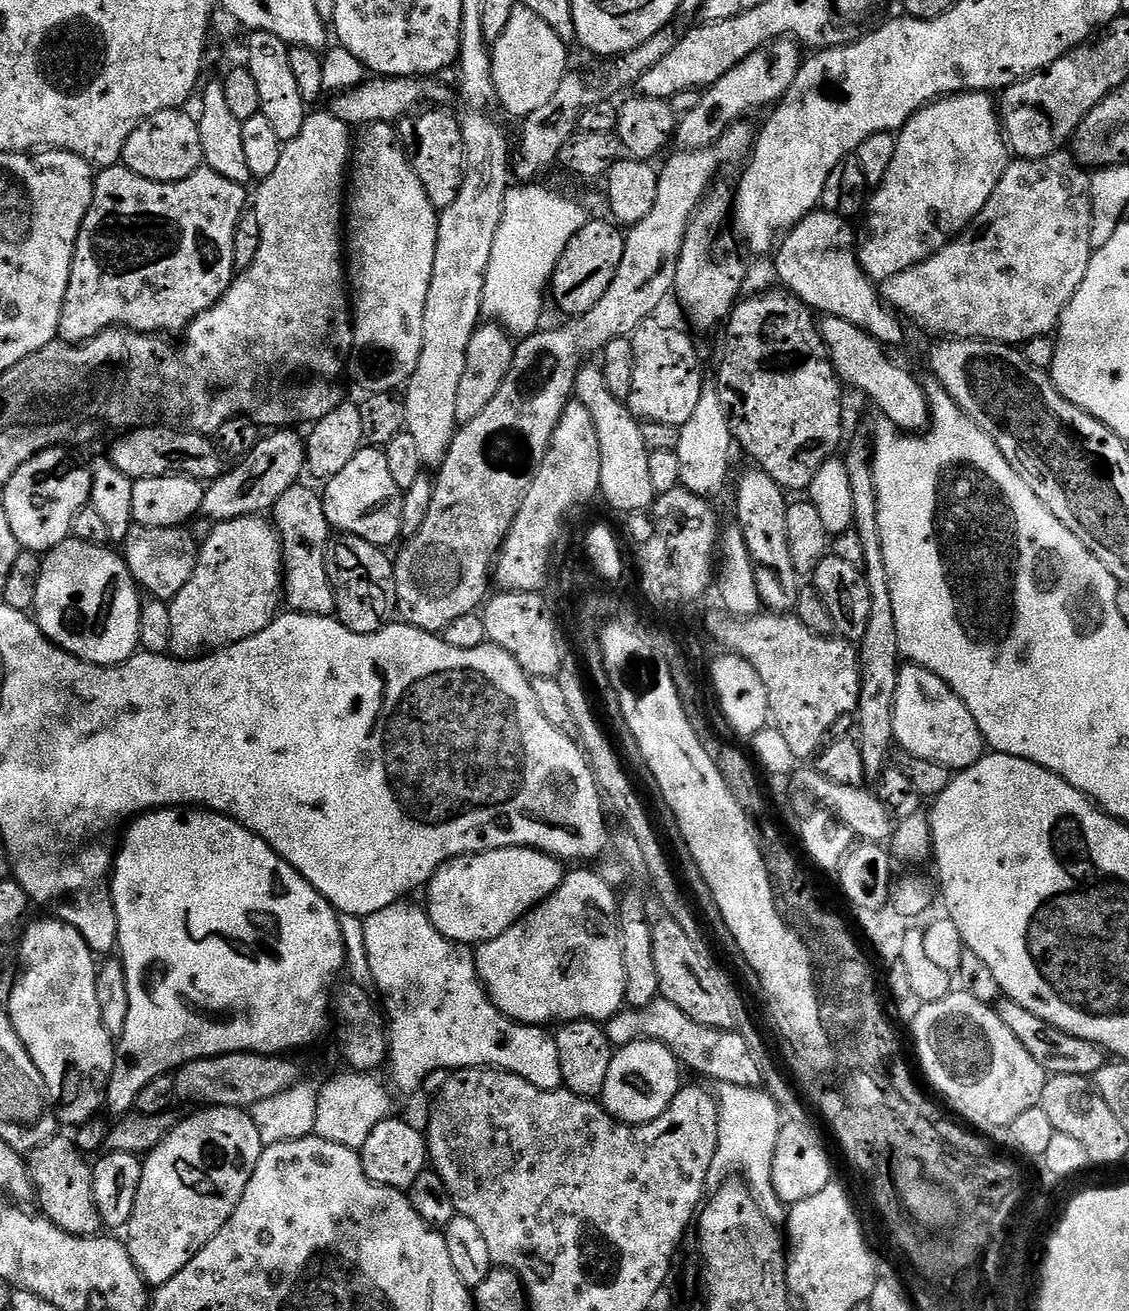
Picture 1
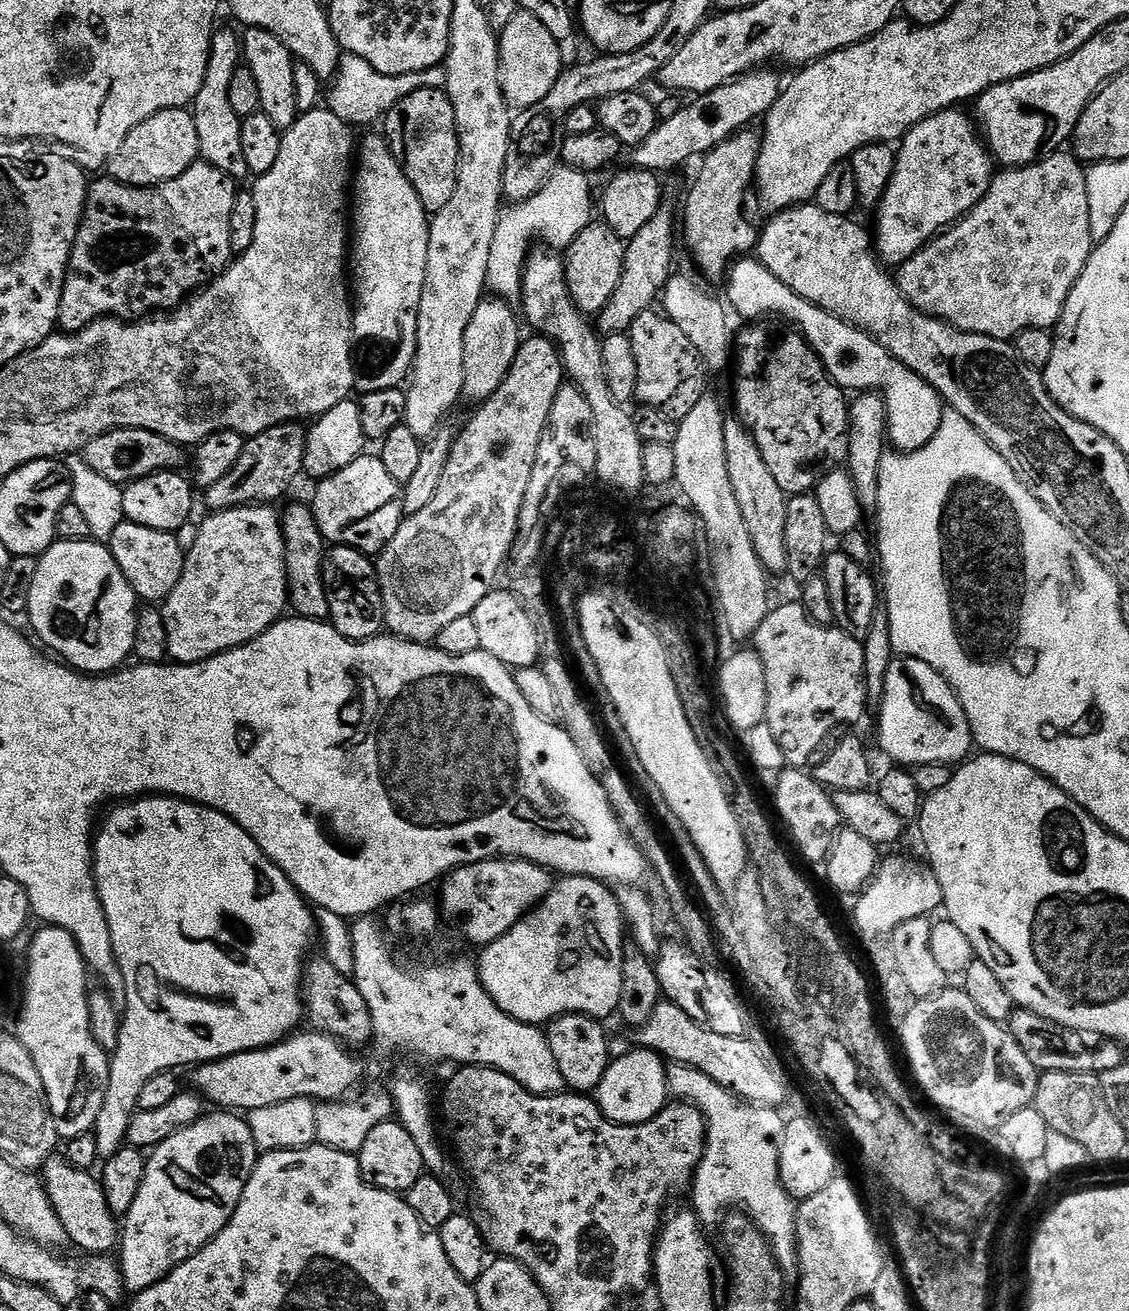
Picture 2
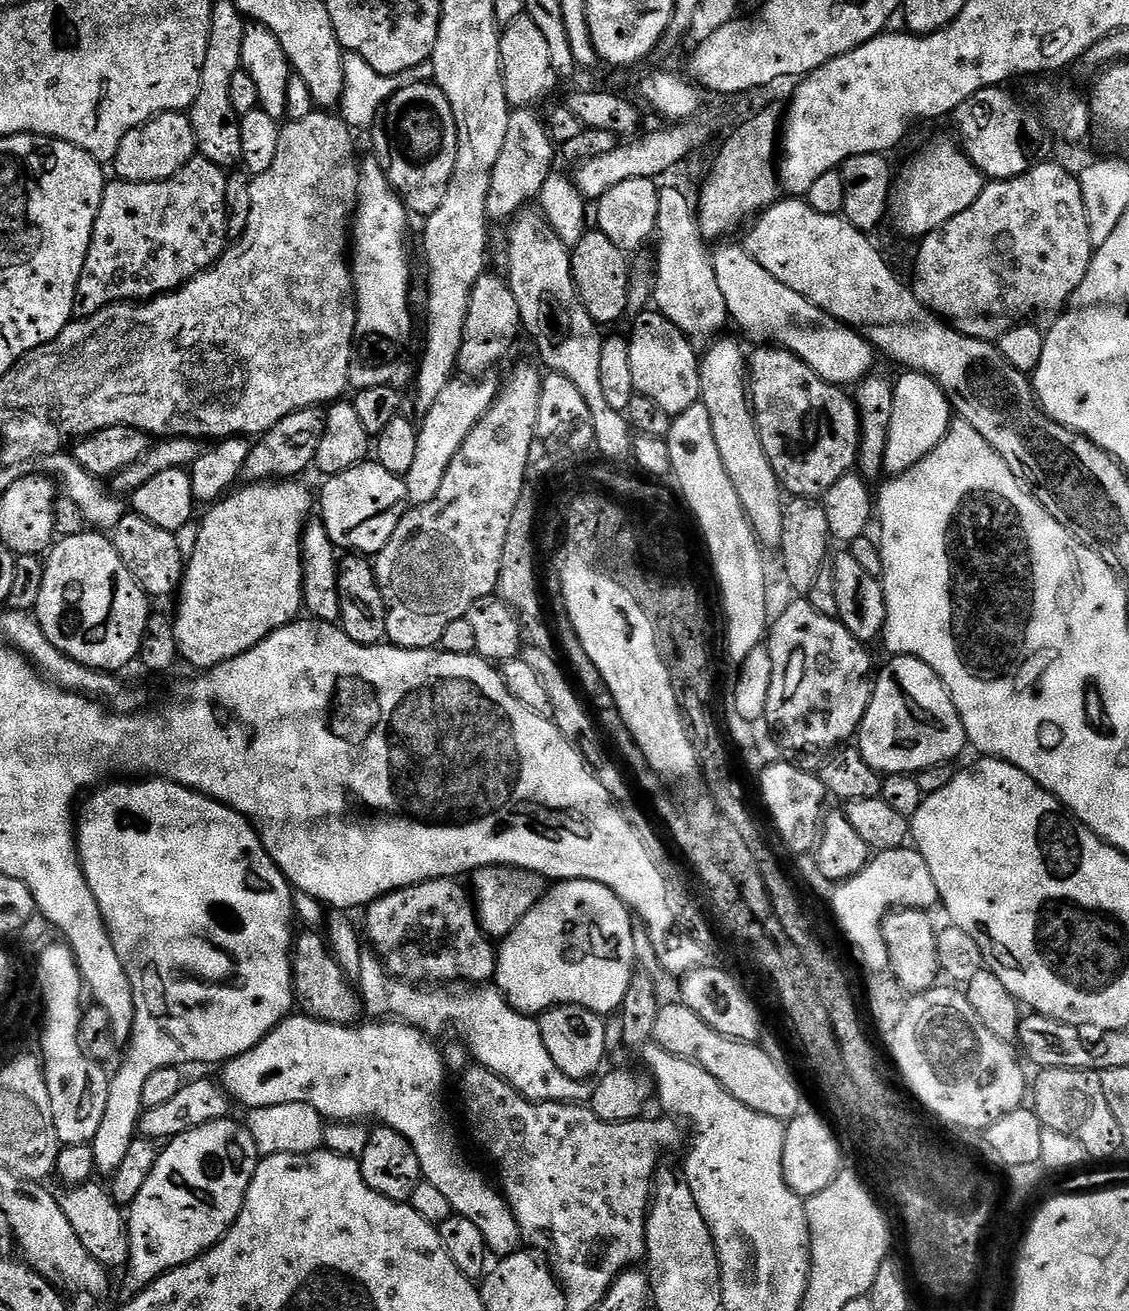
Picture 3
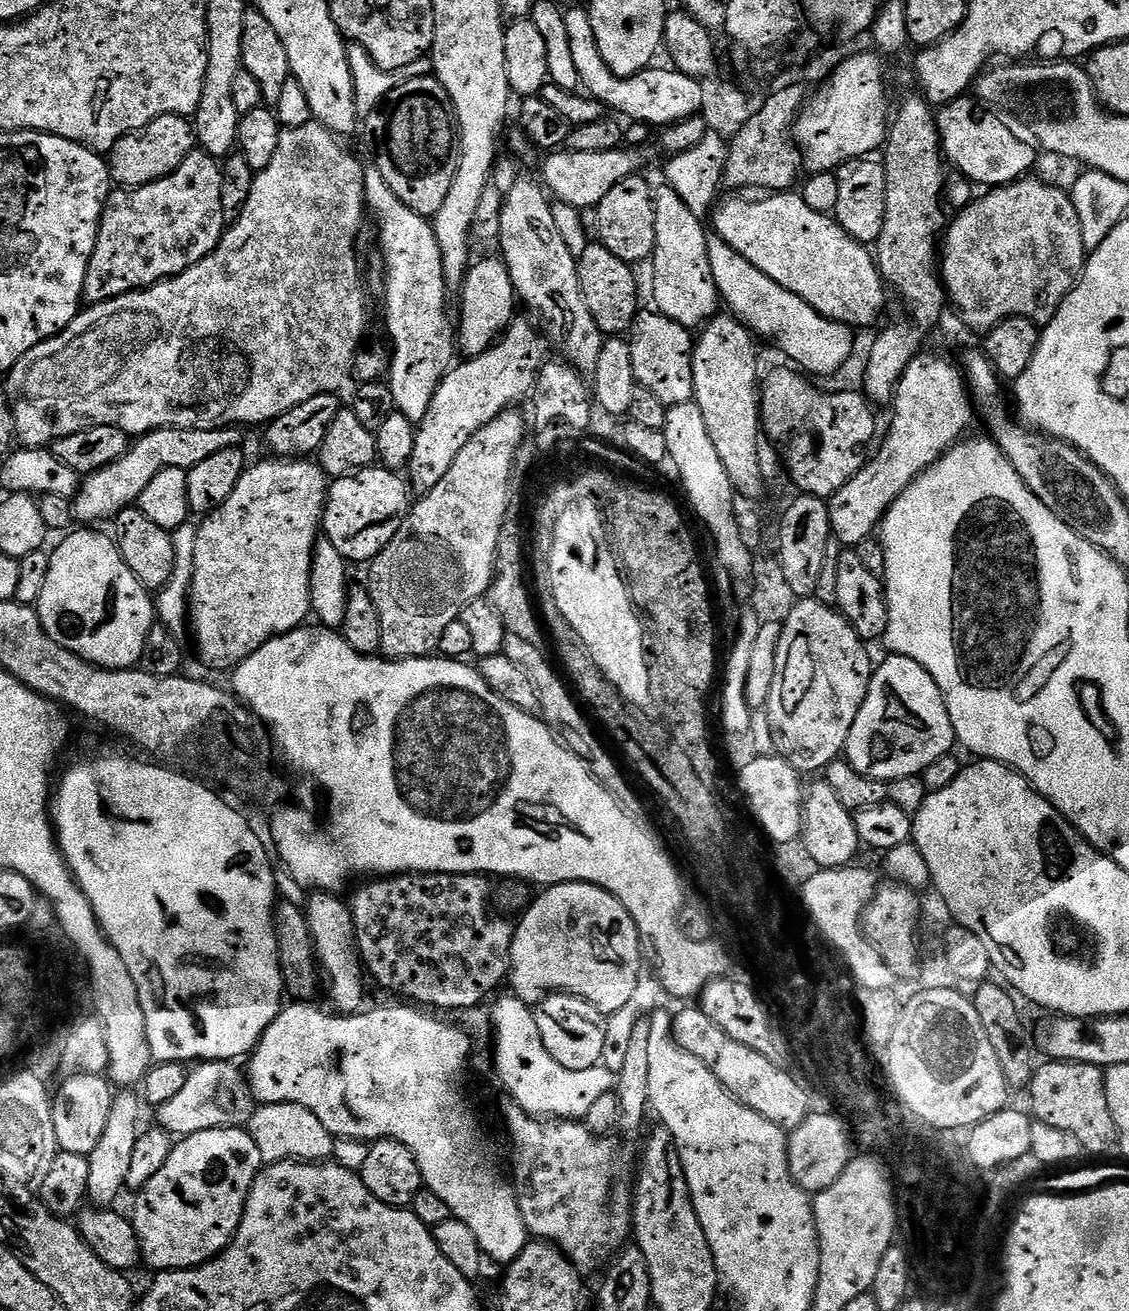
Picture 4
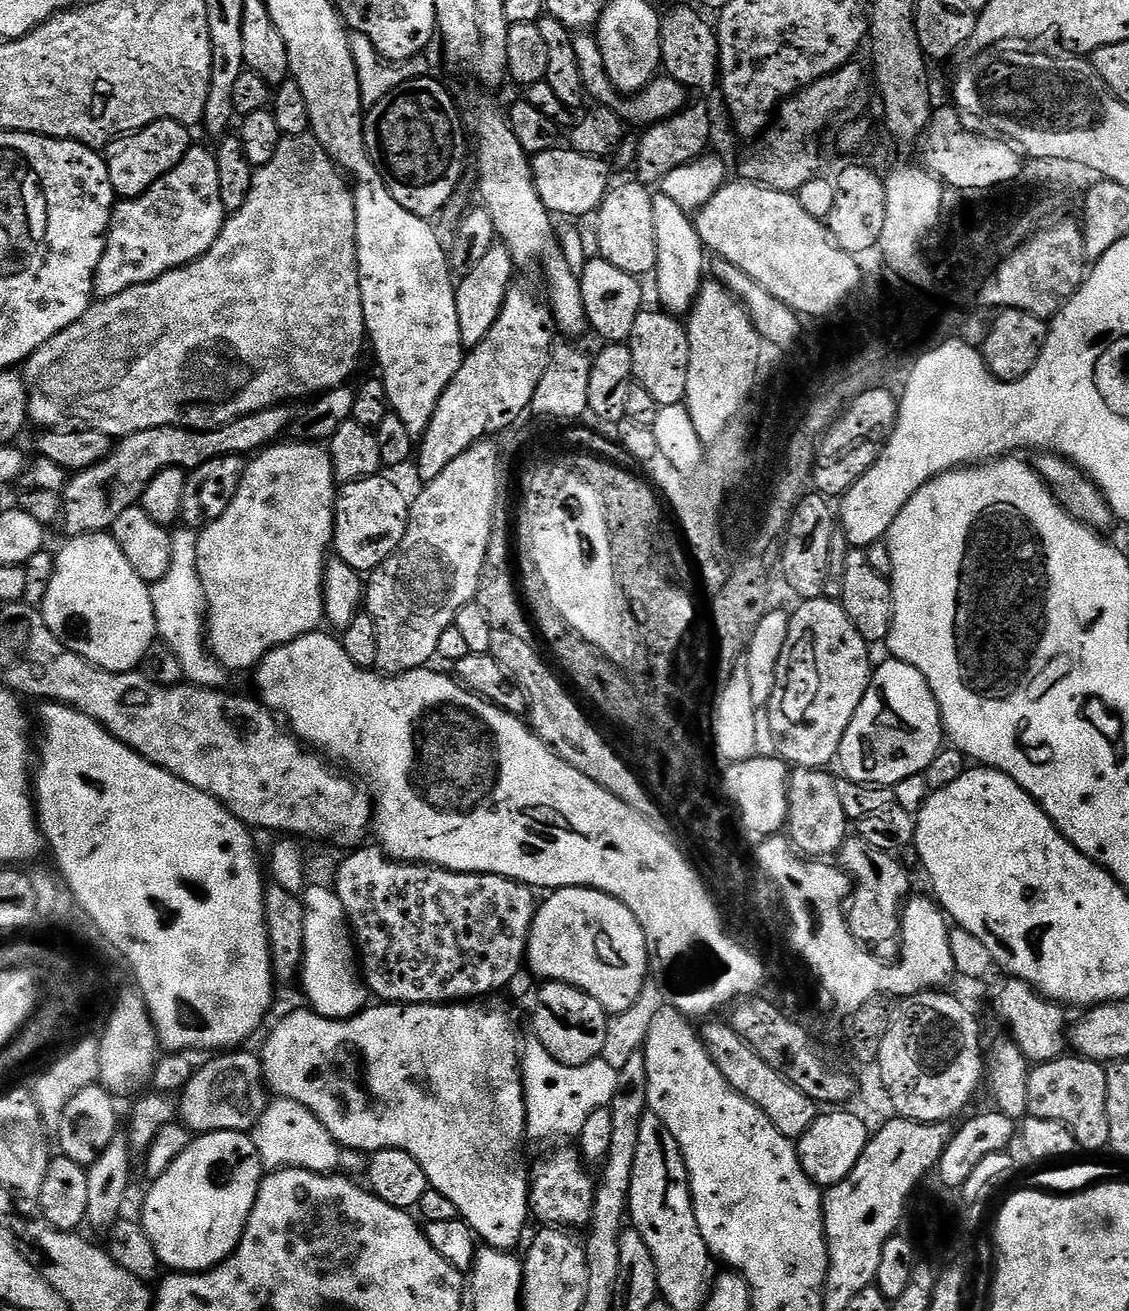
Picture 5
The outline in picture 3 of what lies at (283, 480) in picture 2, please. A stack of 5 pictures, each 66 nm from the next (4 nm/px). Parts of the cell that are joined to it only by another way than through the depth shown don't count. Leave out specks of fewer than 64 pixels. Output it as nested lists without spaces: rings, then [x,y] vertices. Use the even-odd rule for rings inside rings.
[[[320,406],[294,410],[294,414],[286,414],[282,422],[275,424],[269,432],[263,433],[249,447],[246,466],[242,470],[240,480],[245,485],[258,484],[265,480],[296,478],[301,475],[299,472],[311,469],[316,463],[318,442],[322,438],[324,414],[325,409]]]

